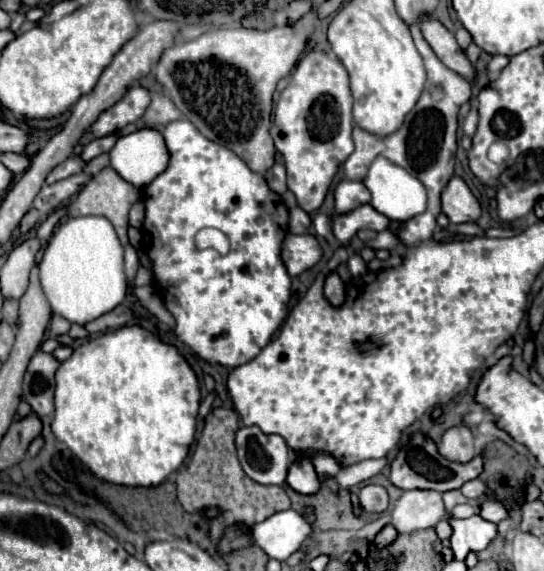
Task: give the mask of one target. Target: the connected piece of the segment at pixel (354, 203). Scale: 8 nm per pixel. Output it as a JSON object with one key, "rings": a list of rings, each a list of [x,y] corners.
{"rings":[[[341,181],[335,189],[335,213],[347,213],[363,203],[369,203],[371,193],[361,181]]]}

